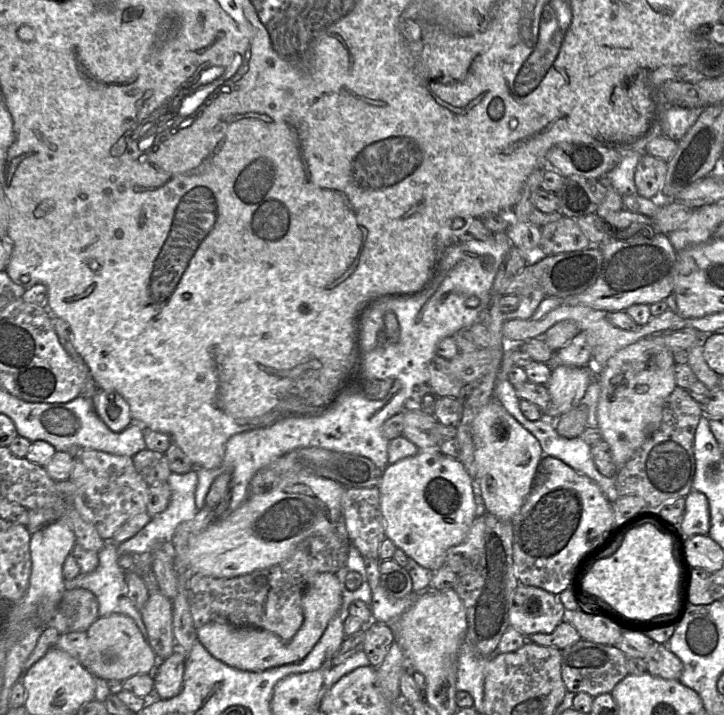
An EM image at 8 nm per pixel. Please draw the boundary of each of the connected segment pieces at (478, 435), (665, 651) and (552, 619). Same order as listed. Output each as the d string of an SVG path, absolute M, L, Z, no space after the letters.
M495 398L484 405L472 422L476 479L486 513L511 521L525 503L544 454L537 438Z
M653 642L643 660L650 675L663 679L680 680L683 663L664 644Z
M518 584L508 610L509 626L525 637L536 633L550 634L563 621L565 608L558 596L534 586Z

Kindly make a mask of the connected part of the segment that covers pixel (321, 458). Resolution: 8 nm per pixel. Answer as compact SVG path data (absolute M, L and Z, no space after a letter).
M298 448L281 456L270 465L259 470L249 484L249 496L266 492L284 477L294 473L307 473L328 478L348 488L376 487L382 479L383 471L364 456L335 452L323 448Z

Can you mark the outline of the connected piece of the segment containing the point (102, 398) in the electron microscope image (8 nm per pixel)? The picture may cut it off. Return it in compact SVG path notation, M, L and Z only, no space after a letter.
M99 389L92 398L98 417L113 432L121 432L133 423L126 400L115 390Z

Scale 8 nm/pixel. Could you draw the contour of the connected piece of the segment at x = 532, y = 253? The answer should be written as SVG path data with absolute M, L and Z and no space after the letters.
M511 218L507 229L511 246L518 248L528 265L538 262L544 254L541 249L541 229L530 222Z

